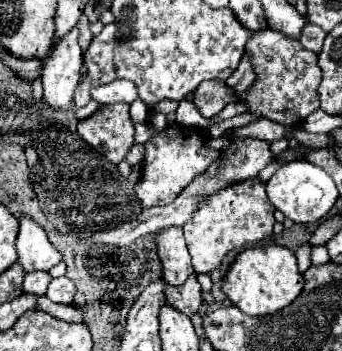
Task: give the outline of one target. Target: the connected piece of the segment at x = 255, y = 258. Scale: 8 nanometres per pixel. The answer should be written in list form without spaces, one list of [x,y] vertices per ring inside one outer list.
[[[253,246],[245,248],[229,266],[221,280],[225,296],[245,314],[263,316],[289,306],[303,290],[303,276],[297,270],[297,258],[283,246]]]

